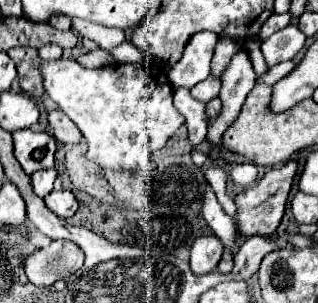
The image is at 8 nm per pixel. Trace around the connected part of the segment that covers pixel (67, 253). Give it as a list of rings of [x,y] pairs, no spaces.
[[[51,241],[23,259],[27,279],[37,287],[51,287],[59,279],[67,279],[83,263],[81,249],[71,241]]]

